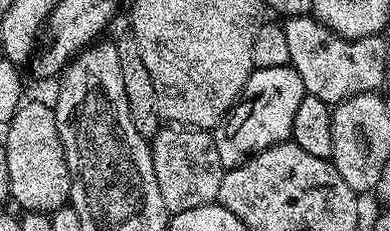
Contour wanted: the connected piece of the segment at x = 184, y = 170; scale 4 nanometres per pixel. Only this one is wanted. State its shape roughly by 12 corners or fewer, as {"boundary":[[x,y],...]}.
{"boundary":[[167,124],[150,143],[168,215],[218,199],[215,139]]}

